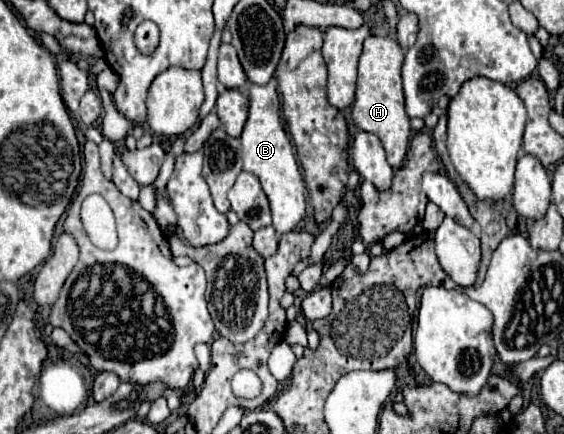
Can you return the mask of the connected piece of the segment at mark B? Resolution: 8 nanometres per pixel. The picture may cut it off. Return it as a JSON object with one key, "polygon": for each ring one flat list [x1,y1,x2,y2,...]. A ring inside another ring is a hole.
{"polygon":[[274,79,266,85,252,83,248,87,248,99,250,99,250,115,240,137,244,147,244,171,260,179,260,187,270,201,272,225,276,233,282,235,296,229,296,225,306,215,306,183,296,163,292,143,286,137,286,131,280,123,280,99,276,93]]}

